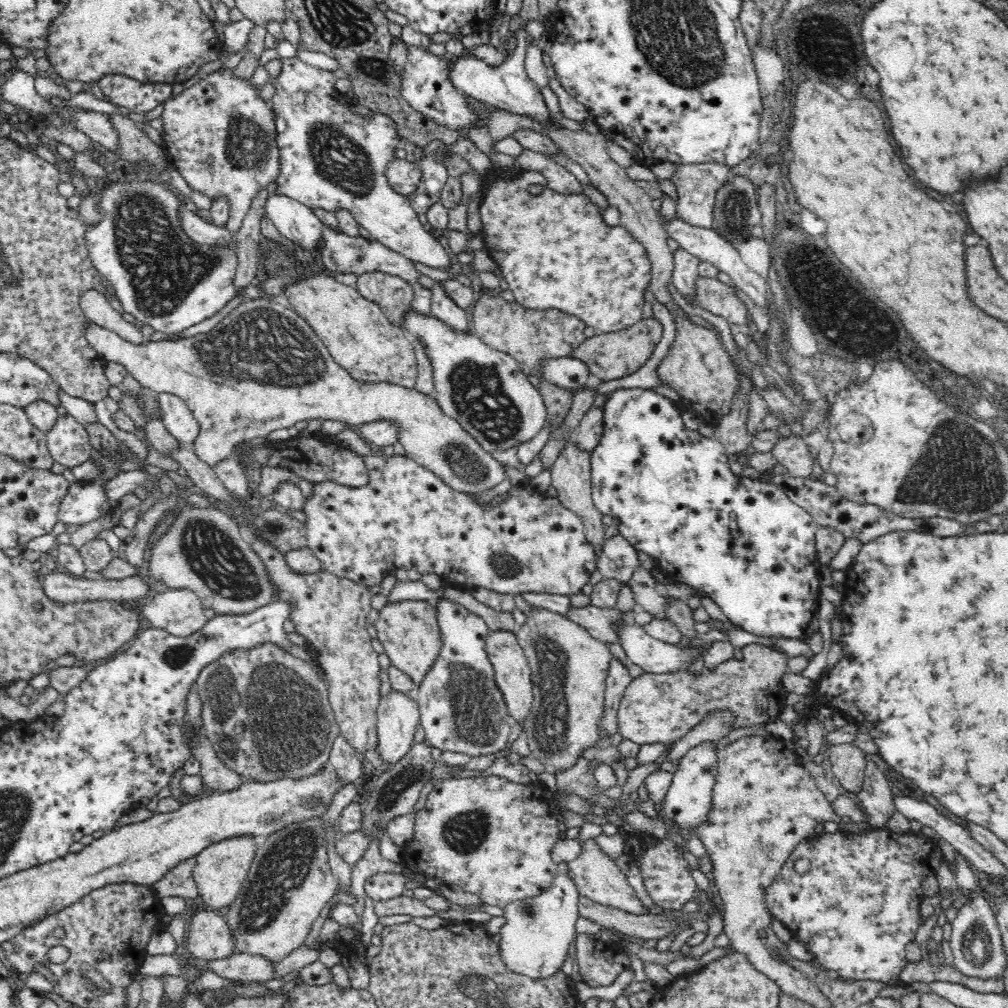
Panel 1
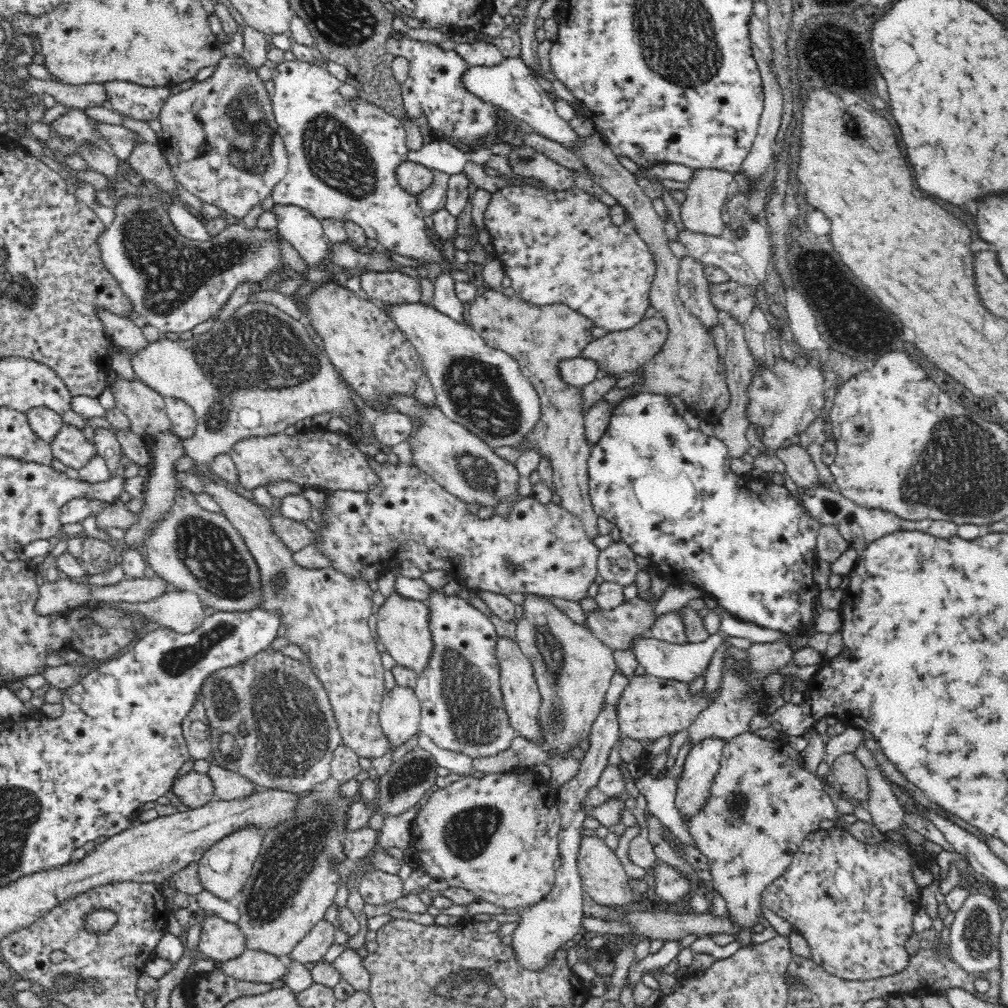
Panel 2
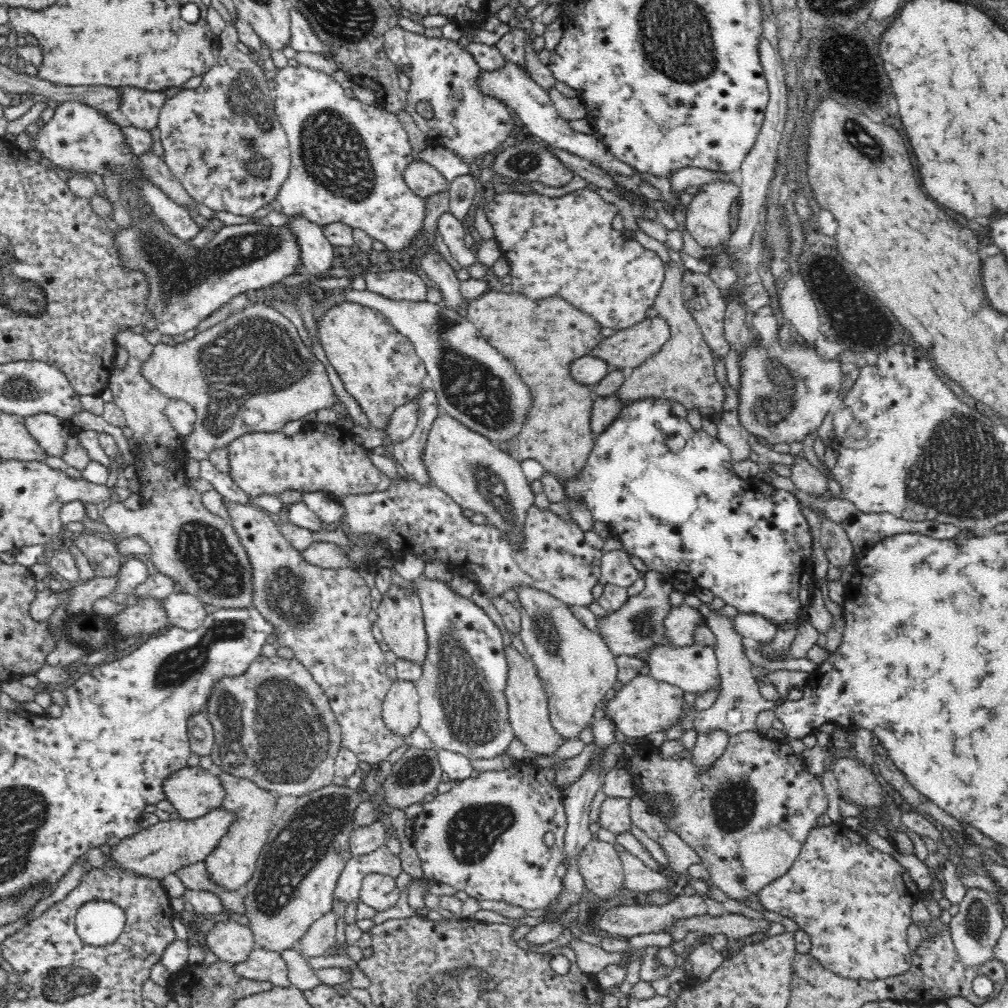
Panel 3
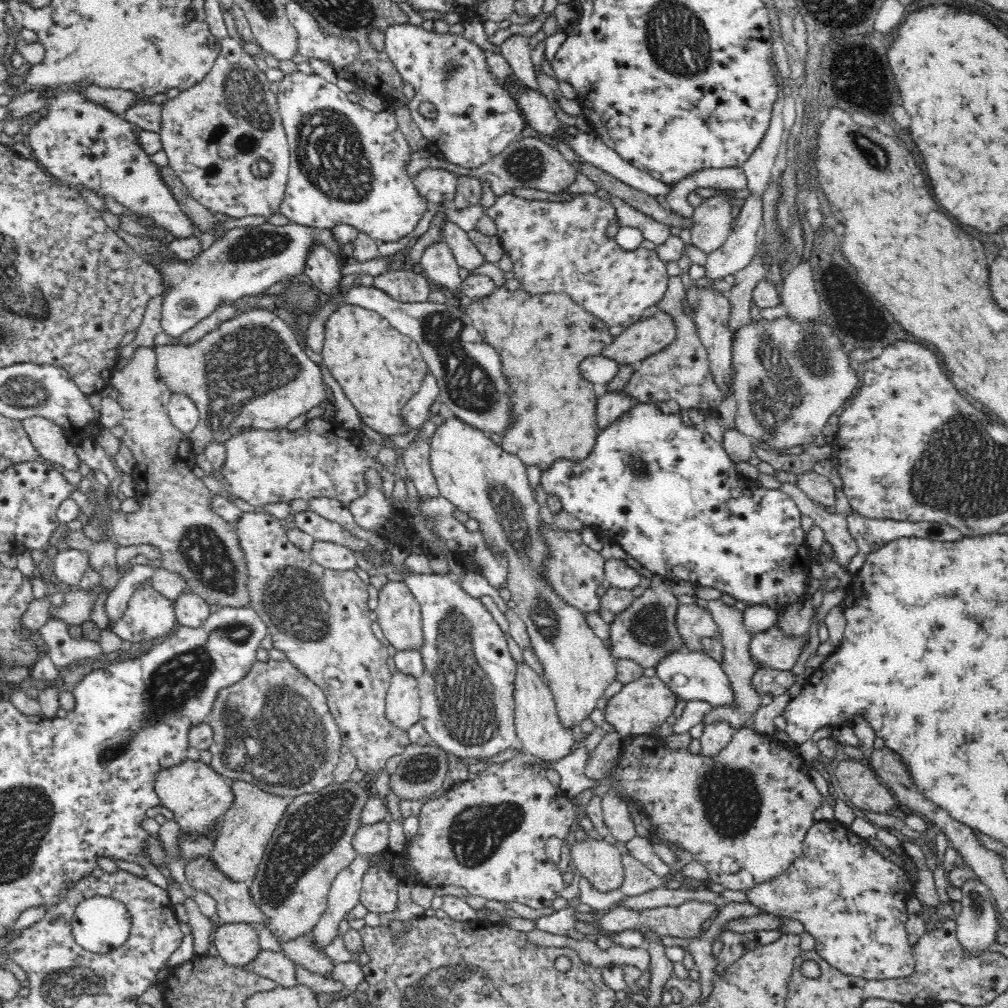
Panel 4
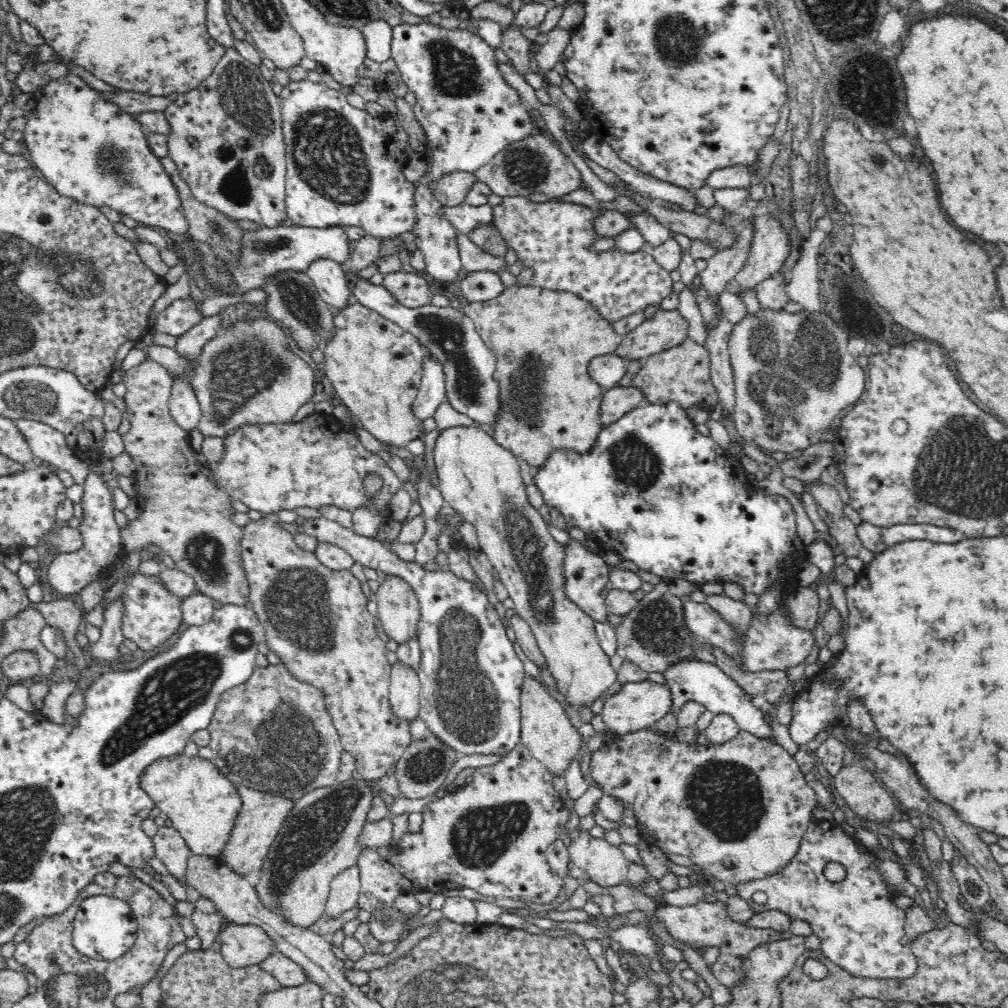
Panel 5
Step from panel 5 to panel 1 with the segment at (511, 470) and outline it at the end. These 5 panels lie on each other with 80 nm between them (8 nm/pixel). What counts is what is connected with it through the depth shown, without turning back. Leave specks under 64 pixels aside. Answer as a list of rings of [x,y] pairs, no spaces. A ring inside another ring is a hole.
[[[244,299],[212,330],[191,337],[146,340],[141,345],[134,345],[94,323],[87,328],[85,335],[107,361],[122,364],[144,389],[173,394],[190,407],[199,423],[200,432],[188,447],[211,467],[232,456],[238,444],[265,438],[270,432],[279,434],[298,422],[339,420],[361,426],[374,420],[395,420],[402,427],[399,441],[405,448],[406,456],[438,475],[448,487],[472,496],[486,492],[491,498],[508,486],[506,466],[496,461],[492,453],[486,452],[457,420],[442,412],[433,396],[402,385],[360,383],[352,379],[350,373],[330,356],[330,351],[312,327],[296,311],[277,300]],[[530,606],[526,618],[522,626],[516,627],[514,634],[531,669],[534,706],[523,724],[521,738],[526,738],[534,758],[547,766],[548,771],[568,770],[576,764],[576,758],[581,755],[582,750],[598,744],[598,722],[604,711],[606,677],[610,672],[613,656],[608,645],[594,639],[584,627],[560,613],[546,607]]]

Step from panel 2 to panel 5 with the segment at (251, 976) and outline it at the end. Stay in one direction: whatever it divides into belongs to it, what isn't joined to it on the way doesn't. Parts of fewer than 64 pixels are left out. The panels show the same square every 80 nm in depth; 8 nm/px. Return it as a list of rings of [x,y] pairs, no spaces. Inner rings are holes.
[[[279,950],[262,961],[259,967],[276,978],[282,987],[298,986],[310,981],[302,965],[296,964]]]

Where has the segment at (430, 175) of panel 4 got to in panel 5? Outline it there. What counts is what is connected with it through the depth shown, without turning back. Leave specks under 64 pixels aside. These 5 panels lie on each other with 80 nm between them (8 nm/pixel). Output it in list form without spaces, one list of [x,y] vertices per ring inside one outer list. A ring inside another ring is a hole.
[[[452,172],[444,176],[434,188],[434,197],[442,202],[444,207],[460,206],[468,198],[468,192],[474,184],[478,184],[476,175],[470,172]]]

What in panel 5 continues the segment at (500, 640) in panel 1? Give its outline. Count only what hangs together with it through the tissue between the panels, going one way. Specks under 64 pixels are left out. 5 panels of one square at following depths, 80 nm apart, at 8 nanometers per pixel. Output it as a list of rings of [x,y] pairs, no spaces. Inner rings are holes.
[[[525,676],[524,688],[522,688],[521,712],[521,737],[522,744],[527,746],[532,757],[546,766],[553,777],[565,777],[567,769],[582,750],[582,735],[570,723],[562,704],[552,698],[549,692],[532,677]]]

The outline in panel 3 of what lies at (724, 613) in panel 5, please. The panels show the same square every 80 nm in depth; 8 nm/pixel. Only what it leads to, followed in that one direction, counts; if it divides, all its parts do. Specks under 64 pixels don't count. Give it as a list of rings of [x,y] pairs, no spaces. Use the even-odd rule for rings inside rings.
[[[721,608],[710,610],[707,617],[708,626],[718,640],[715,654],[718,660],[718,669],[721,675],[722,692],[716,698],[716,702],[708,710],[700,711],[693,720],[693,728],[699,734],[710,732],[710,730],[723,730],[731,737],[738,732],[756,730],[756,719],[758,712],[774,709],[775,702],[768,702],[762,698],[759,692],[757,678],[752,674],[753,664],[745,654],[743,636],[735,630],[733,619],[721,613]]]

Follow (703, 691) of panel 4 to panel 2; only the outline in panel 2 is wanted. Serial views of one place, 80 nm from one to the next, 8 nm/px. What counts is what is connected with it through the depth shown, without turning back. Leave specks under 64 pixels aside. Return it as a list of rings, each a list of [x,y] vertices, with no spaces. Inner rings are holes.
[[[712,634],[704,642],[690,642],[687,644],[670,644],[652,638],[642,638],[634,644],[632,652],[636,655],[638,663],[646,669],[647,675],[658,677],[659,679],[672,679],[683,684],[690,684],[695,678],[708,676],[710,662],[724,642],[720,634]]]

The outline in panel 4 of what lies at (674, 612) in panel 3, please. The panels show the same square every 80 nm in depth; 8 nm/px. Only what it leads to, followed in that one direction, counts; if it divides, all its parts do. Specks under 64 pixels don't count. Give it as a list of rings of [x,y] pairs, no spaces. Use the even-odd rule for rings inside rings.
[[[679,603],[677,610],[678,631],[682,633],[684,641],[692,638],[710,638],[722,644],[720,626],[716,625],[712,613],[697,603]]]

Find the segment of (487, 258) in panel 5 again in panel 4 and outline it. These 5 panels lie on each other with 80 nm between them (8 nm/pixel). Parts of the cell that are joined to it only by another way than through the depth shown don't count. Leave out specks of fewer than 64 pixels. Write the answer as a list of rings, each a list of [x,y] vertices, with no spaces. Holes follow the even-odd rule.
[[[447,222],[443,228],[445,239],[448,241],[457,263],[462,268],[474,271],[487,262],[485,256],[464,230],[458,229],[458,226],[454,226],[452,222]]]

